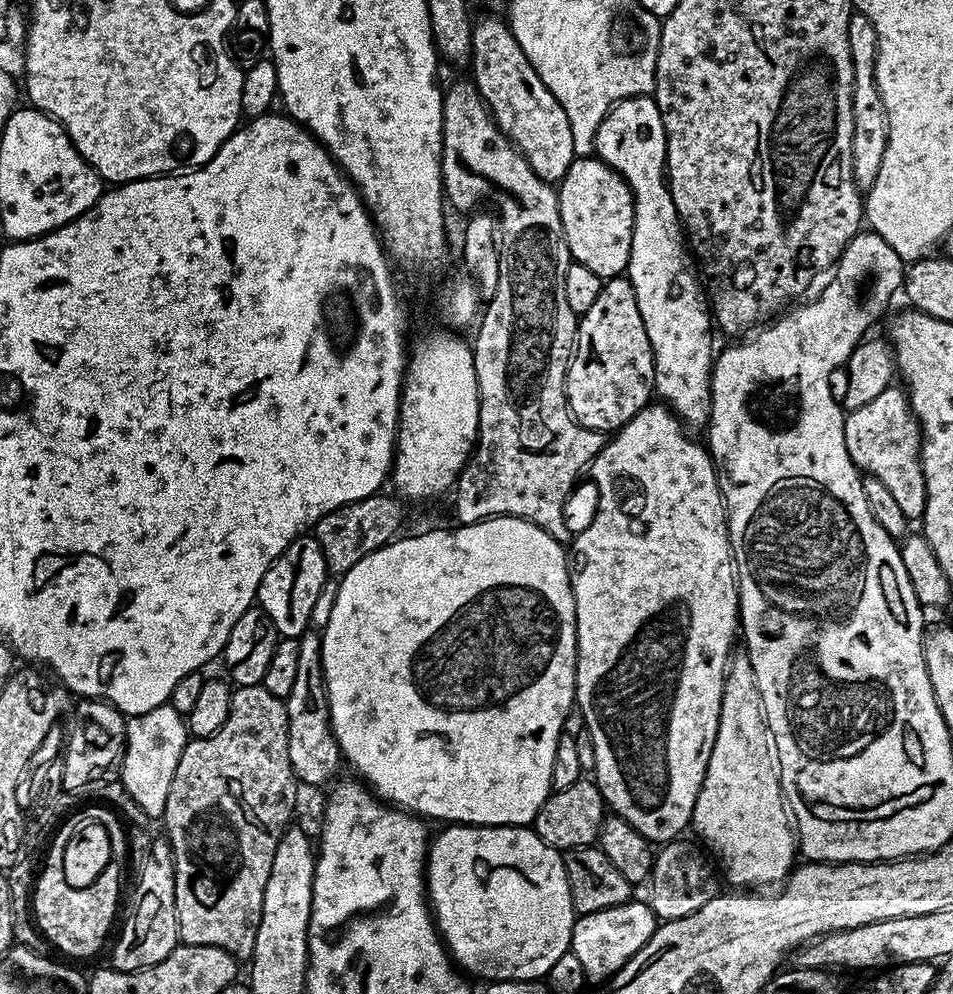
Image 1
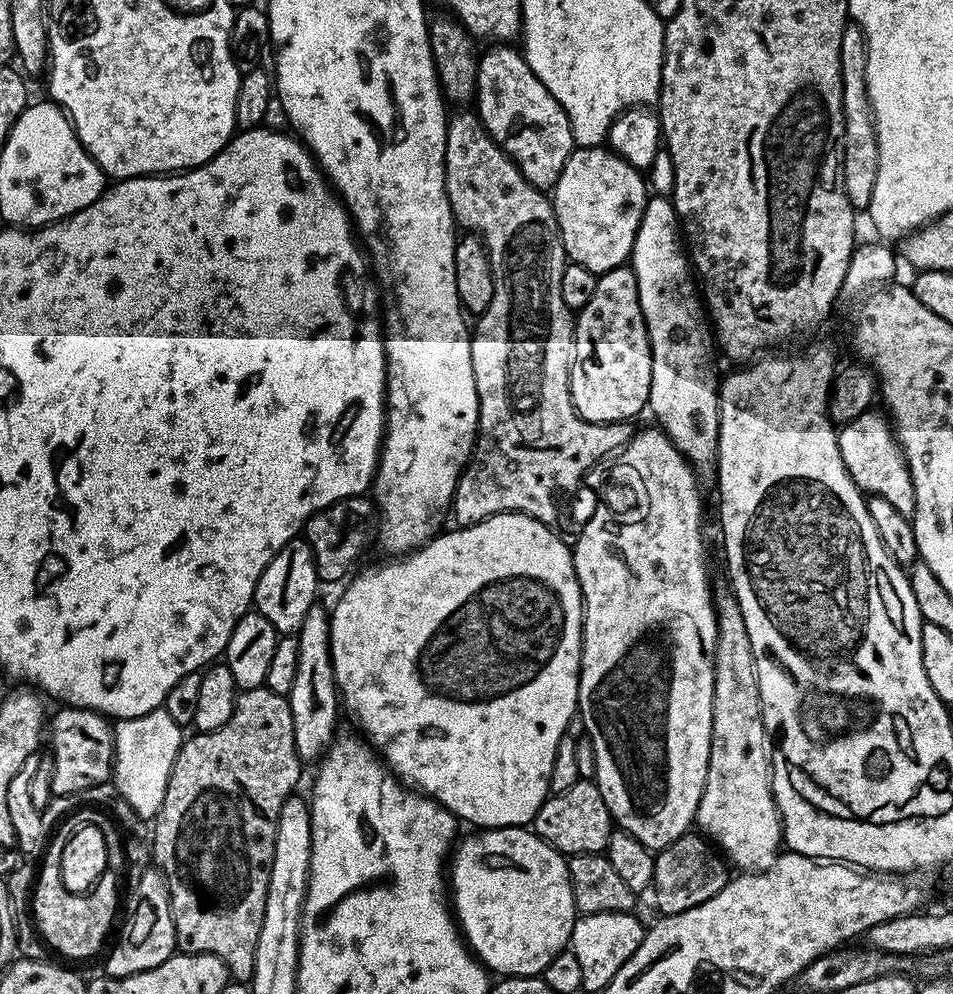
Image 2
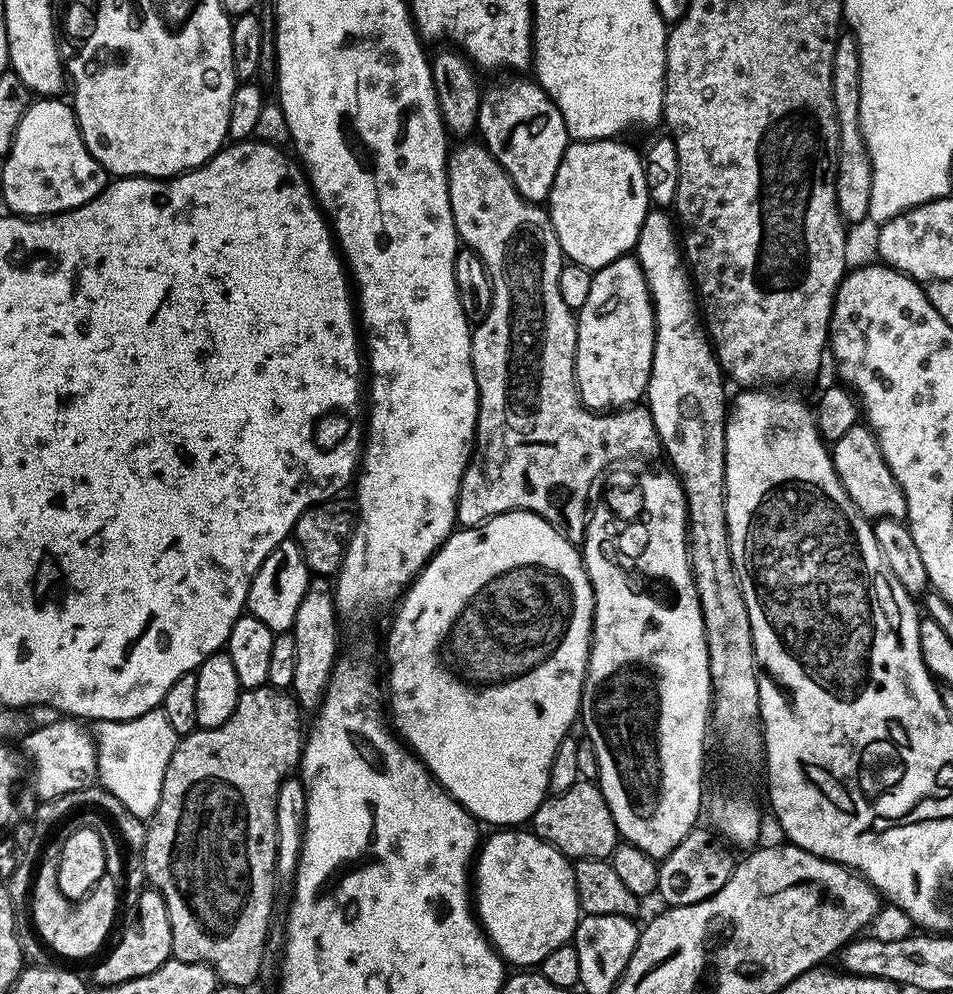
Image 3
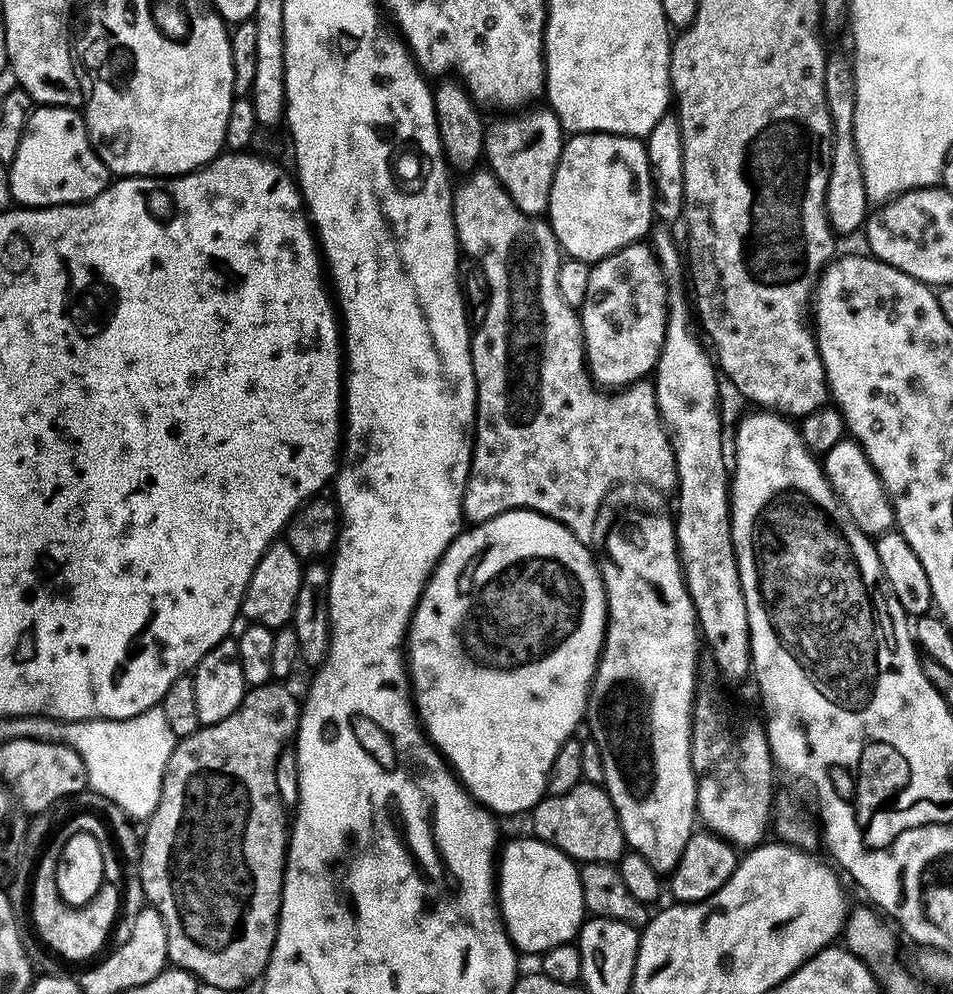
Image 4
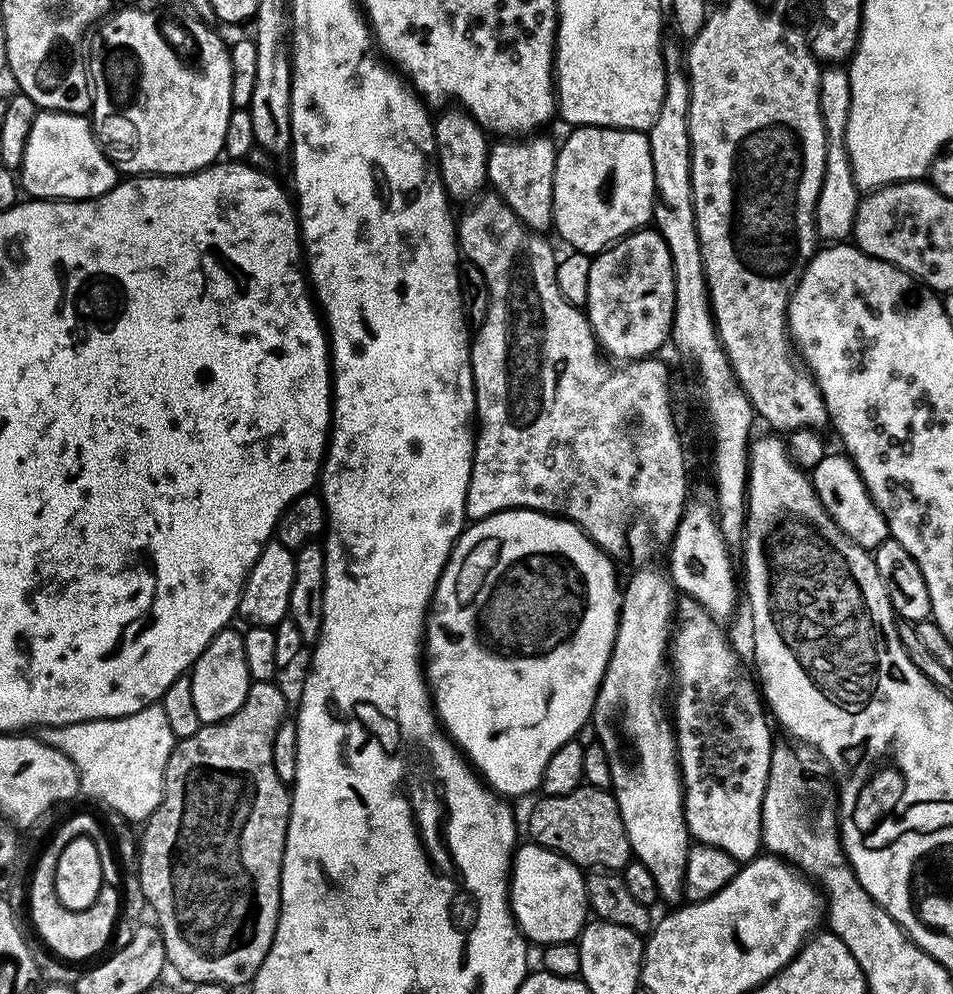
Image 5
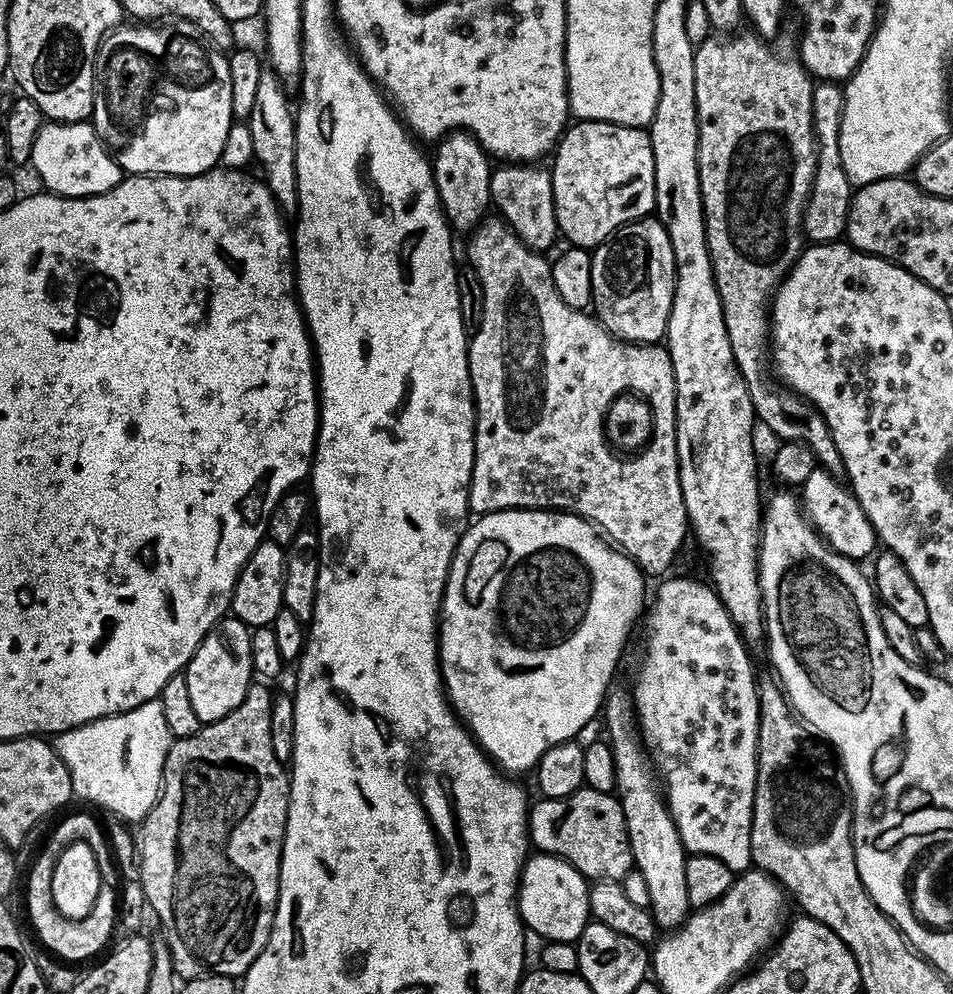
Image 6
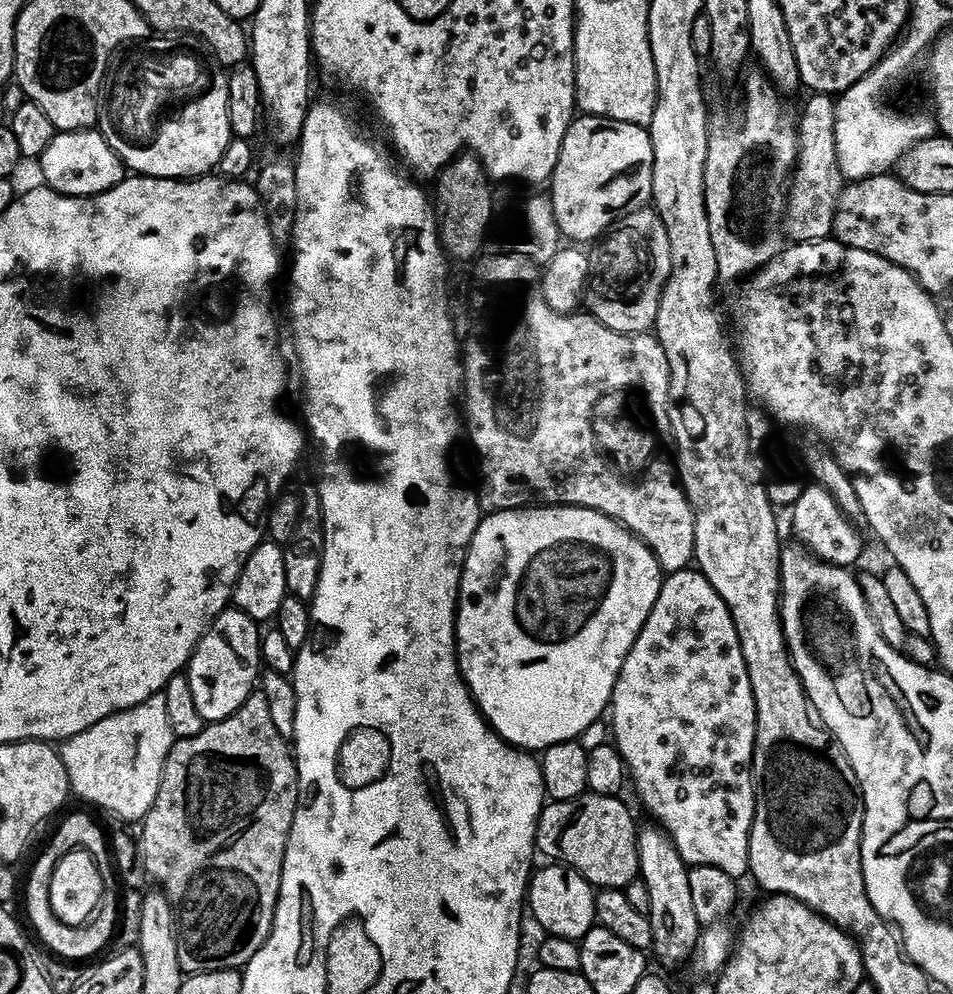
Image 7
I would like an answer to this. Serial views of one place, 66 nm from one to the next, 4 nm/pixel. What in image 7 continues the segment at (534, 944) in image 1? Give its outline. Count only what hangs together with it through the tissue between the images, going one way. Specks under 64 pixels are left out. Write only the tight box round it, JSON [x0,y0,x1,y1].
[526,862,596,942]

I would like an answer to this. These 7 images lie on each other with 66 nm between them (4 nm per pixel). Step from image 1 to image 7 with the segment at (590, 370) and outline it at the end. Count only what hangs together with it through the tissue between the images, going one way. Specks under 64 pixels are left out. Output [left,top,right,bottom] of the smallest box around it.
[590,206,670,332]

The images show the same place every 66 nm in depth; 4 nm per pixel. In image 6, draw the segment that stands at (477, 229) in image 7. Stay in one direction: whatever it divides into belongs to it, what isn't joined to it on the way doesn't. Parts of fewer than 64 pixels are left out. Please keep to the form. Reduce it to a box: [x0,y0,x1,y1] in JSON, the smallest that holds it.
[432,130,493,233]

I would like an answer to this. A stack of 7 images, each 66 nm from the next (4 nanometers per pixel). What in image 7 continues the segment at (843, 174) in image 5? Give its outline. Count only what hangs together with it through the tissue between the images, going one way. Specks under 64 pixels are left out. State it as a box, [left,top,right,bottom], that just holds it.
[783,92,846,242]

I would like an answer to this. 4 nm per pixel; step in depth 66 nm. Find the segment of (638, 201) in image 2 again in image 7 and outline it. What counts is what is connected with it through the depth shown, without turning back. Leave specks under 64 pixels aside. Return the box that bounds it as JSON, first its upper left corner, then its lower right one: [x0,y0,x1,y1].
[550,114,652,242]

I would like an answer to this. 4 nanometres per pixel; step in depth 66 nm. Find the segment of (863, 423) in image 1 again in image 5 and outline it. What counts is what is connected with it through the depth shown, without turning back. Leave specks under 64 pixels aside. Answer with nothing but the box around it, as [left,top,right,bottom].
[810,454,890,550]

